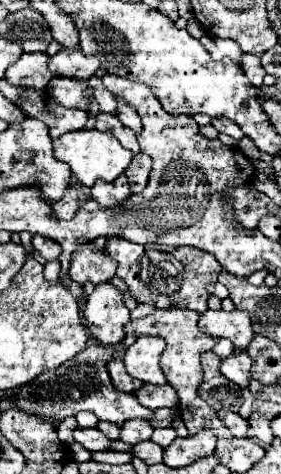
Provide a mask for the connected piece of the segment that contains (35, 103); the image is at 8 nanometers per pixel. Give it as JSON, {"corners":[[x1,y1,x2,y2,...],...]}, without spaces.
{"corners":[[30,91,24,99,24,103,20,105,20,109,28,117,36,117,36,119,44,121,50,127,50,137,52,139,60,137,62,133,68,133,68,131,78,131,88,121,86,111,60,107,46,91,44,93]]}

